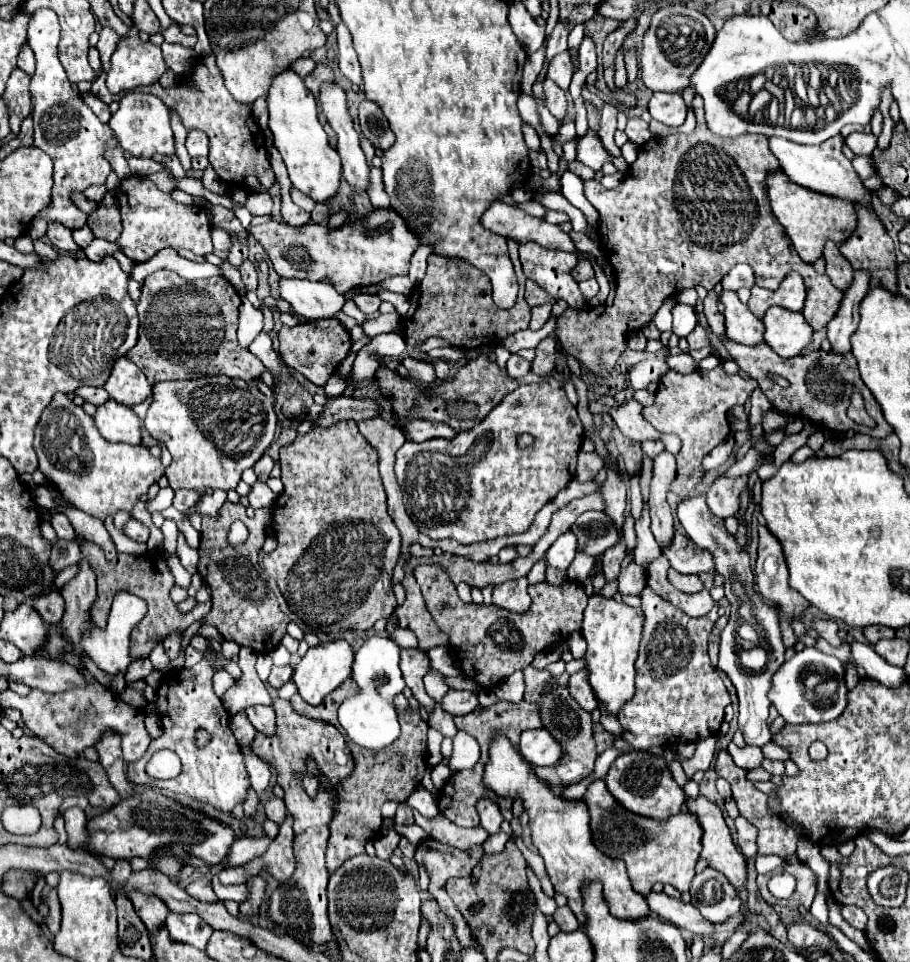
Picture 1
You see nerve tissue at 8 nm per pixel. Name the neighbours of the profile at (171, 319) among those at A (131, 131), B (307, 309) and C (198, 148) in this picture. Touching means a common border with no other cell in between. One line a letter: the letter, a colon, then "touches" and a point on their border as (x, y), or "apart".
A: apart
B: apart
C: apart

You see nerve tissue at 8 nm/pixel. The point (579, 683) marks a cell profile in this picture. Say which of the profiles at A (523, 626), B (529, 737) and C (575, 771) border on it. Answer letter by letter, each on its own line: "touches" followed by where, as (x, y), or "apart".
A: apart
B: apart
C: touches (577, 701)

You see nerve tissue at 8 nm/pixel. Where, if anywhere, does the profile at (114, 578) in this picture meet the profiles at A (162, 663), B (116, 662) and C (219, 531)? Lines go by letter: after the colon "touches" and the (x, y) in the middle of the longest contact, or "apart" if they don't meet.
A: touches (153, 647)
B: touches (137, 622)
C: touches (207, 612)

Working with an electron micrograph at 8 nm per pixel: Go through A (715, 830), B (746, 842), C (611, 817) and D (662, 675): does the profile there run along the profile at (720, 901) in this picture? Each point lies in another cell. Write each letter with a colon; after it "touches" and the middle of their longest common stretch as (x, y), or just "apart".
A: touches (725, 877)
B: apart
C: touches (691, 882)
D: apart

